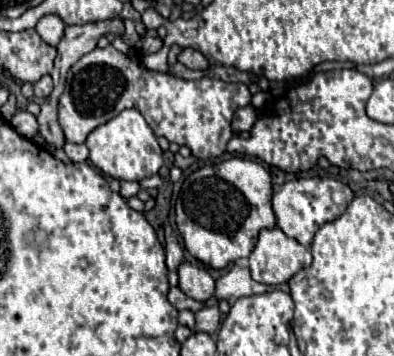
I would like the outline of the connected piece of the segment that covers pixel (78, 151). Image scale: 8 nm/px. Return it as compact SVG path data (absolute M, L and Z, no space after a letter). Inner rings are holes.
M64 144L64 152L72 162L86 162L88 160L88 148L84 144Z

